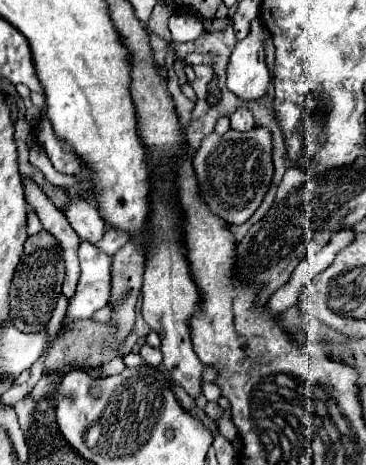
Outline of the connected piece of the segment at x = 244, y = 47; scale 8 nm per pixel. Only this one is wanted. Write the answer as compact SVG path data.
M261 21L251 23L251 31L243 41L237 41L229 65L227 65L227 89L239 99L259 99L267 93L271 77L265 63L263 39L267 31L261 27Z

